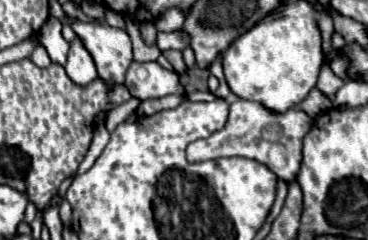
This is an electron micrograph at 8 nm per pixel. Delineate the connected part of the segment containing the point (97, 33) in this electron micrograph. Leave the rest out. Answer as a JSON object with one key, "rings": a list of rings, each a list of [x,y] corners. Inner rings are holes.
{"rings":[[[72,22],[72,30],[80,36],[86,50],[92,54],[98,76],[106,82],[124,82],[124,74],[132,64],[132,42],[126,30],[108,24]]]}

